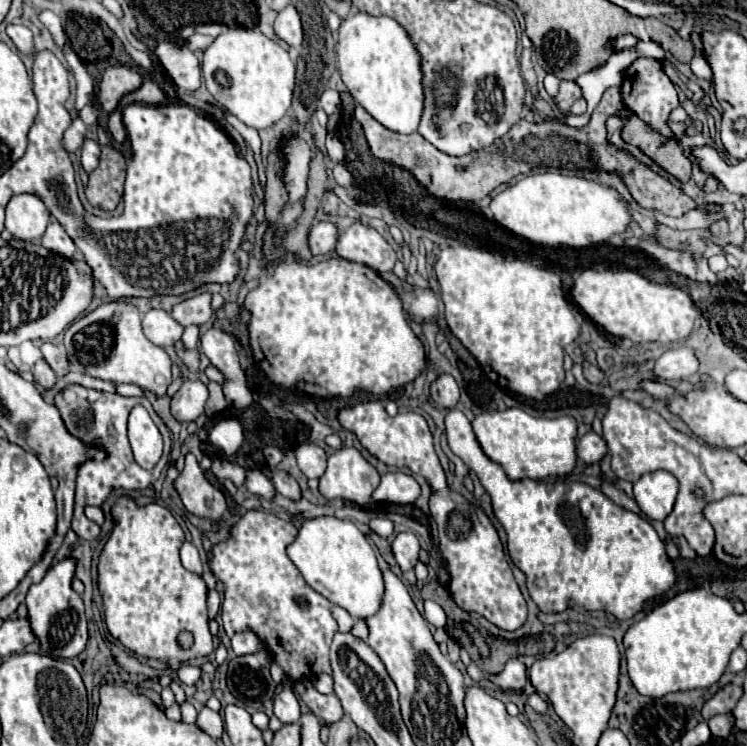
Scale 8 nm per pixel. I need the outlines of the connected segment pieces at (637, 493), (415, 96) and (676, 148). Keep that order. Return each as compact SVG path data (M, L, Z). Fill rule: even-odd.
M657 470L643 474L633 484L633 496L641 512L651 520L665 520L673 510L679 482L673 474Z
M357 12L345 20L341 20L339 26L339 40L337 40L337 70L341 74L341 80L349 94L385 128L399 132L399 134L411 134L417 130L421 112L423 112L423 86L421 86L421 64L419 64L419 52L415 50L411 38L407 32L387 16L369 16L365 12Z
M637 116L621 118L621 138L631 146L639 148L651 160L655 160L663 170L673 174L679 182L689 182L691 178L691 160L683 154L683 148L675 140L667 140L661 134L647 128Z

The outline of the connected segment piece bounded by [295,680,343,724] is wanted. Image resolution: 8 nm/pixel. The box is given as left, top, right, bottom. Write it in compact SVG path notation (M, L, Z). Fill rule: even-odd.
M301 680L295 684L297 694L303 698L303 702L311 708L311 712L323 720L325 724L333 724L337 720L341 720L343 716L343 708L341 702L335 694L319 694L307 680Z

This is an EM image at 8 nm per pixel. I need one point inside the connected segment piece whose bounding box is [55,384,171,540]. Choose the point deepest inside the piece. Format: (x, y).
(93, 416)

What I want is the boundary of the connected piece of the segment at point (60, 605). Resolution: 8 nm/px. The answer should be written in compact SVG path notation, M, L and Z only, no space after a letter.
M65 558L55 564L39 584L33 584L27 592L27 612L29 612L29 626L33 636L39 642L43 654L51 658L75 658L85 650L87 644L87 620L83 610L81 596L71 588L71 578L75 574L75 560Z

